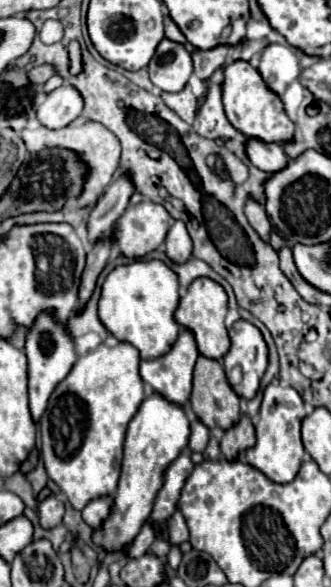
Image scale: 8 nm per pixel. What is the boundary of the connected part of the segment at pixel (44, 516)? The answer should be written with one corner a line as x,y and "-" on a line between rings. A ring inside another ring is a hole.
50,495
40,503
38,515
40,515
40,525
42,527
56,527
56,525
62,523
64,503
56,495

